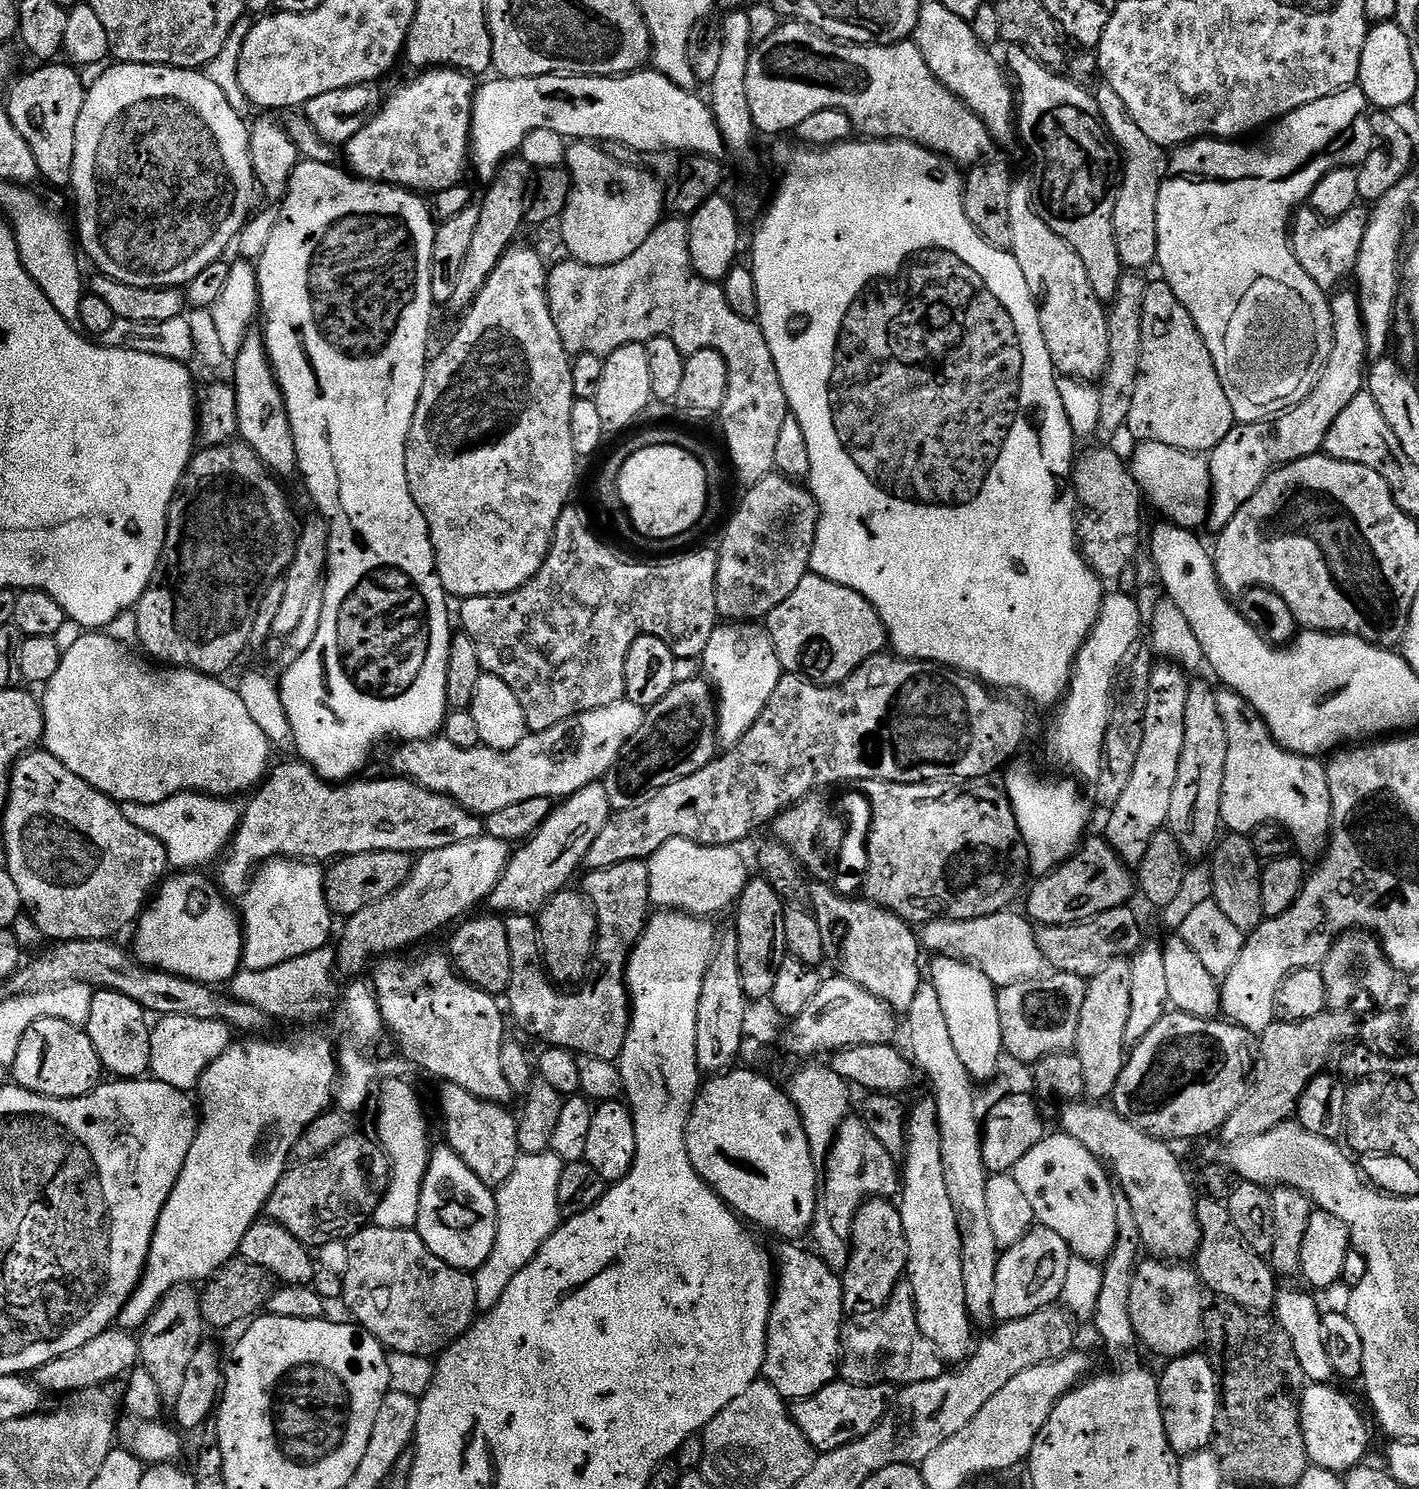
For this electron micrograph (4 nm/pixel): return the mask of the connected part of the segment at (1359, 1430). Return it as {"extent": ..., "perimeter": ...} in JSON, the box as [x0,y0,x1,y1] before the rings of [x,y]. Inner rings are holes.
{"extent":[1300,1383,1368,1473],"perimeter":[[[1309,1383],[1300,1399],[1300,1429],[1309,1461],[1317,1468],[1345,1473],[1365,1463],[1368,1452],[1368,1424],[1360,1408],[1332,1384]]]}

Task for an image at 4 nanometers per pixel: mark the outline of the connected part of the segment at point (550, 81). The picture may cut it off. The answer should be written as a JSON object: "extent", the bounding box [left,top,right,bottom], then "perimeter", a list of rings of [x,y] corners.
{"extent":[470,70,726,182],"perimeter":[[[655,70],[630,72],[626,76],[531,76],[530,78],[514,78],[513,80],[505,80],[503,78],[495,79],[490,81],[489,84],[481,83],[479,85],[476,93],[476,104],[472,107],[472,146],[470,149],[470,160],[474,165],[474,172],[476,168],[477,174],[485,182],[491,181],[495,177],[500,165],[505,160],[515,157],[519,153],[526,134],[530,134],[534,130],[554,130],[572,142],[609,142],[611,144],[624,144],[627,148],[632,148],[636,151],[637,154],[644,154],[644,152],[664,152],[669,148],[672,152],[688,152],[687,154],[699,154],[701,156],[720,158],[726,152],[724,139],[718,130],[718,122],[714,118],[709,101],[707,99],[699,100],[699,95],[696,92],[687,92],[682,86],[678,86],[673,80],[666,78],[661,72]]]}

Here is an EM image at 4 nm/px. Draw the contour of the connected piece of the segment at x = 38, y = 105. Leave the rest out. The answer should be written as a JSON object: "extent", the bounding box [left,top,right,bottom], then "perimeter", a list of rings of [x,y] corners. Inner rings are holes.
{"extent":[6,63,86,189],"perimeter":[[[45,63],[37,72],[22,77],[20,81],[17,79],[11,85],[12,93],[6,97],[6,103],[18,134],[26,138],[34,154],[40,176],[48,179],[56,188],[67,189],[72,183],[76,131],[86,89],[81,73],[67,63],[60,63]]]}

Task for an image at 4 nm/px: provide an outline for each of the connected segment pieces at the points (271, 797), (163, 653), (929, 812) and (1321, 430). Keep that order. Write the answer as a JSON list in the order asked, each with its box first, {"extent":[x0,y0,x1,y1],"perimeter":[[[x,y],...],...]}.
[{"extent":[218,763,485,897],"perimeter":[[[295,763],[280,764],[277,768],[275,765],[267,779],[259,785],[255,795],[251,797],[253,800],[249,802],[248,808],[246,804],[243,809],[238,830],[232,835],[232,843],[228,845],[218,864],[220,867],[218,884],[229,897],[243,897],[256,869],[266,861],[275,860],[277,857],[332,862],[340,857],[357,856],[363,852],[378,850],[423,854],[442,850],[446,846],[454,846],[458,842],[470,842],[485,835],[485,821],[475,812],[466,810],[457,800],[451,800],[441,792],[431,792],[407,778],[392,778],[396,780],[353,778],[340,783],[323,780],[306,763]]]},{"extent":[135,442,298,677],"perimeter":[[[229,442],[227,444],[214,444],[204,446],[193,455],[188,469],[180,479],[180,488],[172,499],[172,505],[168,511],[168,529],[166,530],[166,542],[164,552],[160,556],[160,564],[148,583],[148,589],[144,591],[144,597],[140,599],[135,607],[138,618],[139,647],[144,647],[153,661],[164,666],[173,668],[193,668],[195,672],[205,672],[207,676],[223,677],[223,672],[232,668],[232,663],[243,654],[249,651],[251,630],[254,627],[254,620],[258,617],[258,608],[266,596],[267,590],[273,586],[276,580],[281,579],[288,571],[290,562],[296,553],[296,537],[298,535],[298,516],[292,513],[292,504],[284,493],[284,488],[273,473],[265,468],[264,463],[258,458],[258,454],[250,445],[243,442]]]},{"extent":[862,780,1030,926],"perimeter":[[[866,780],[862,784],[862,793],[869,800],[872,807],[872,826],[868,836],[869,872],[866,883],[867,891],[871,894],[884,892],[884,902],[881,908],[900,916],[913,926],[929,924],[931,920],[947,918],[950,920],[973,920],[989,916],[995,912],[1002,912],[1013,907],[1016,899],[1021,899],[1026,885],[1029,883],[1030,865],[1028,863],[1028,848],[1014,846],[1012,858],[1000,858],[1000,866],[1008,868],[1008,862],[1012,862],[1014,874],[1000,874],[1000,882],[996,884],[980,884],[976,894],[966,894],[966,904],[956,902],[956,896],[960,894],[946,894],[942,878],[944,862],[958,852],[962,846],[968,848],[968,844],[984,844],[994,846],[998,850],[1012,848],[1014,840],[1024,840],[1016,822],[1016,815],[1012,810],[1007,795],[1000,792],[994,785],[984,780],[925,780],[923,784],[899,784],[898,782],[886,782],[885,780]]]},{"extent":[1207,291,1368,533],"perimeter":[[[1337,291],[1328,301],[1332,315],[1332,349],[1330,358],[1320,375],[1320,381],[1313,392],[1305,400],[1298,402],[1288,411],[1281,412],[1275,418],[1259,420],[1253,424],[1237,424],[1230,430],[1230,434],[1226,434],[1226,438],[1222,438],[1222,442],[1218,442],[1218,446],[1213,448],[1208,456],[1212,499],[1208,506],[1207,527],[1213,528],[1213,533],[1220,533],[1228,525],[1230,518],[1234,518],[1234,514],[1238,514],[1238,510],[1242,510],[1245,502],[1254,498],[1254,494],[1260,489],[1262,482],[1275,468],[1280,467],[1281,464],[1289,464],[1307,456],[1317,455],[1323,449],[1326,434],[1330,434],[1330,426],[1334,426],[1338,414],[1342,414],[1342,410],[1346,410],[1346,406],[1350,406],[1350,402],[1354,402],[1354,398],[1358,398],[1358,394],[1365,391],[1368,335],[1364,333],[1362,306],[1359,295],[1355,291],[1344,291]]]}]

